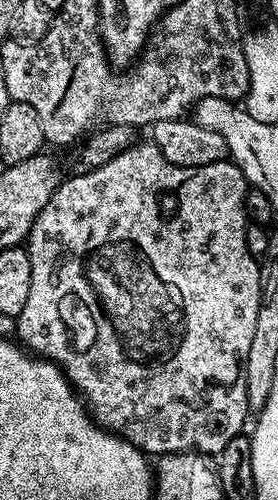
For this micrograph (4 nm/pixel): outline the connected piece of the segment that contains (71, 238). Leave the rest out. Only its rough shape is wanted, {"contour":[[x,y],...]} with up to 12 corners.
{"contour":[[136,143],[30,228],[17,340],[143,453],[251,412],[229,159]]}

